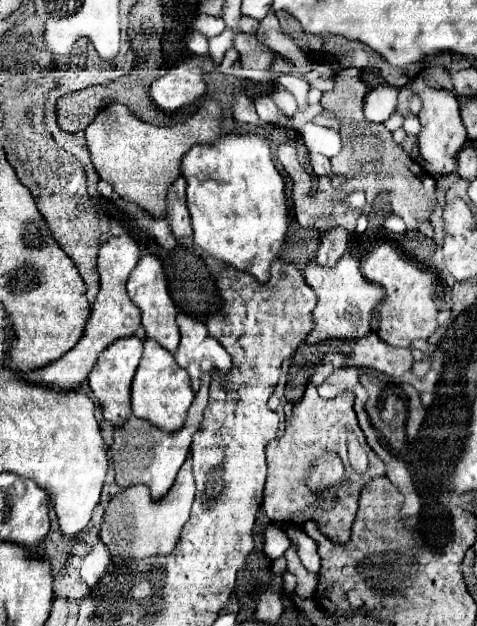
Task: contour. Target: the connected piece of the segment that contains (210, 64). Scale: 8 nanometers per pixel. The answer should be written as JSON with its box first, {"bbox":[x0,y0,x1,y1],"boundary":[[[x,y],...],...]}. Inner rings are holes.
{"bbox":[150,48,238,112],"boundary":[[[230,48],[222,62],[216,64],[210,56],[196,56],[190,54],[188,58],[180,60],[176,66],[172,66],[162,78],[154,80],[150,86],[152,100],[166,112],[178,110],[186,104],[190,104],[192,96],[202,96],[206,90],[204,74],[208,70],[220,70],[228,74],[232,70],[232,64],[238,60],[236,48]]]}

